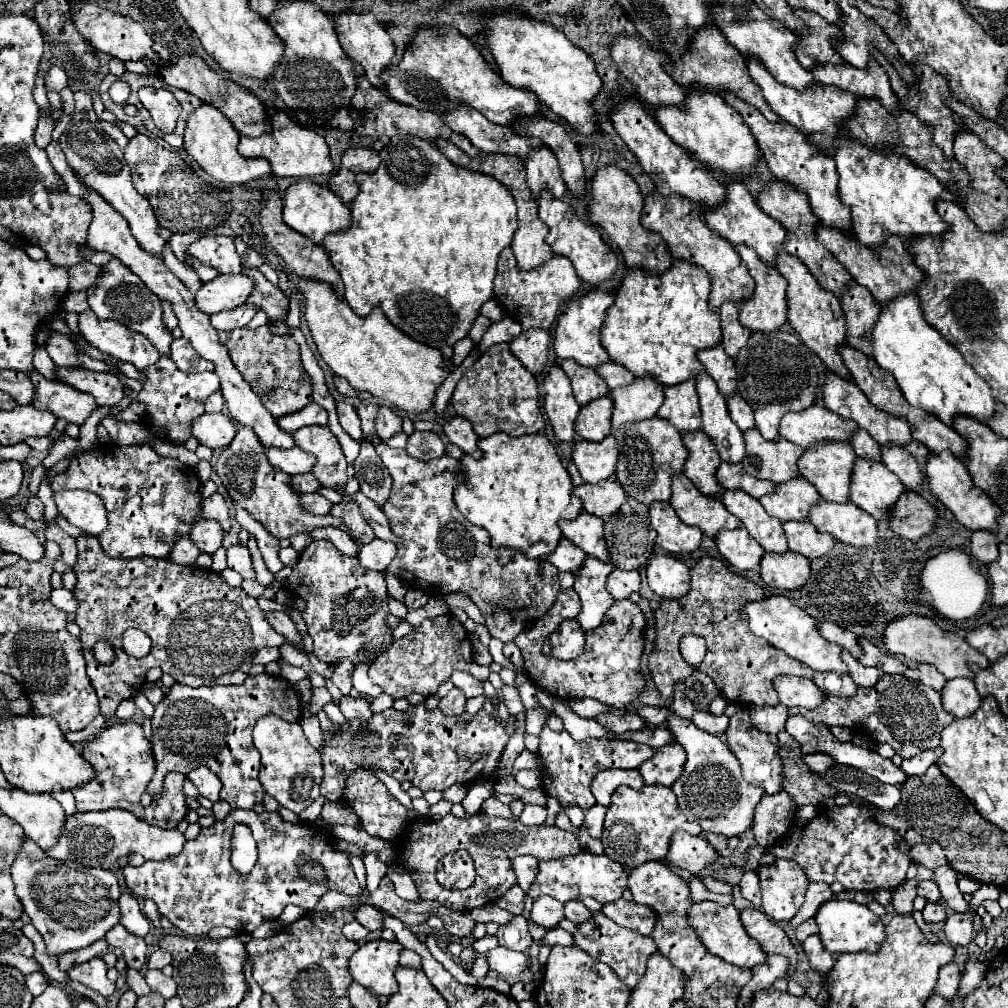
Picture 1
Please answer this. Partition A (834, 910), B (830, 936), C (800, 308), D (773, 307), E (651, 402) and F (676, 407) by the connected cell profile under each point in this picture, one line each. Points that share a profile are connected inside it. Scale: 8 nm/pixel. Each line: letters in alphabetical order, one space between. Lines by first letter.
A B
C
D
E
F

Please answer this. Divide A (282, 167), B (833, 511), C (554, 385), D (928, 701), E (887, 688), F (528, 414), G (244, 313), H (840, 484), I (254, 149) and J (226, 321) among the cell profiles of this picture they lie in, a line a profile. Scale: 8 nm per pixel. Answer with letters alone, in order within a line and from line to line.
A I
B
C
D E
F
G J
H

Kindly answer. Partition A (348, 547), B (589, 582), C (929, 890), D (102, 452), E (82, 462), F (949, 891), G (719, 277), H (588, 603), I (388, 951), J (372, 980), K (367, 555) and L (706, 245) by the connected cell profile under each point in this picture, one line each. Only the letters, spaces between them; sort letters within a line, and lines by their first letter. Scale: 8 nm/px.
A
B H
C
D E
F
G L
I J
K

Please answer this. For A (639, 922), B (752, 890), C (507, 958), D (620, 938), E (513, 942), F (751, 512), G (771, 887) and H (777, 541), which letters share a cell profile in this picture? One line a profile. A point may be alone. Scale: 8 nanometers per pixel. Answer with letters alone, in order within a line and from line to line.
A
B
C
D
E
F H
G

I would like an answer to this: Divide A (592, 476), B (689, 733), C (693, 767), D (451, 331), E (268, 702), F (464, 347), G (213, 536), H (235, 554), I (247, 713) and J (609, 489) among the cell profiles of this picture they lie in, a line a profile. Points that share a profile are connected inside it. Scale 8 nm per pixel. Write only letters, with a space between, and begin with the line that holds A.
A
B C
D
E I
F
G
H
J

